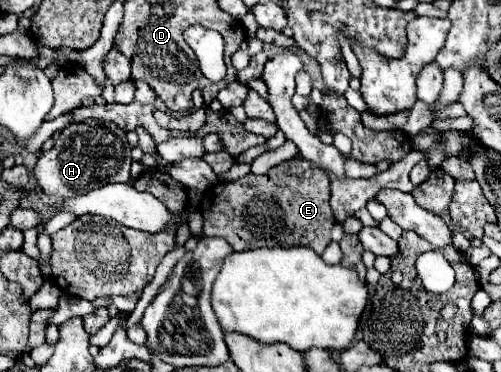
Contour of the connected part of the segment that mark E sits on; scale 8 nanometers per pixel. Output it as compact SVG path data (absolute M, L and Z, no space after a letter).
M290 159L272 167L264 181L262 175L252 173L238 181L220 181L204 193L200 213L204 217L204 235L226 239L234 251L304 245L322 255L332 241L330 229L336 223L330 209L330 179L304 159Z

